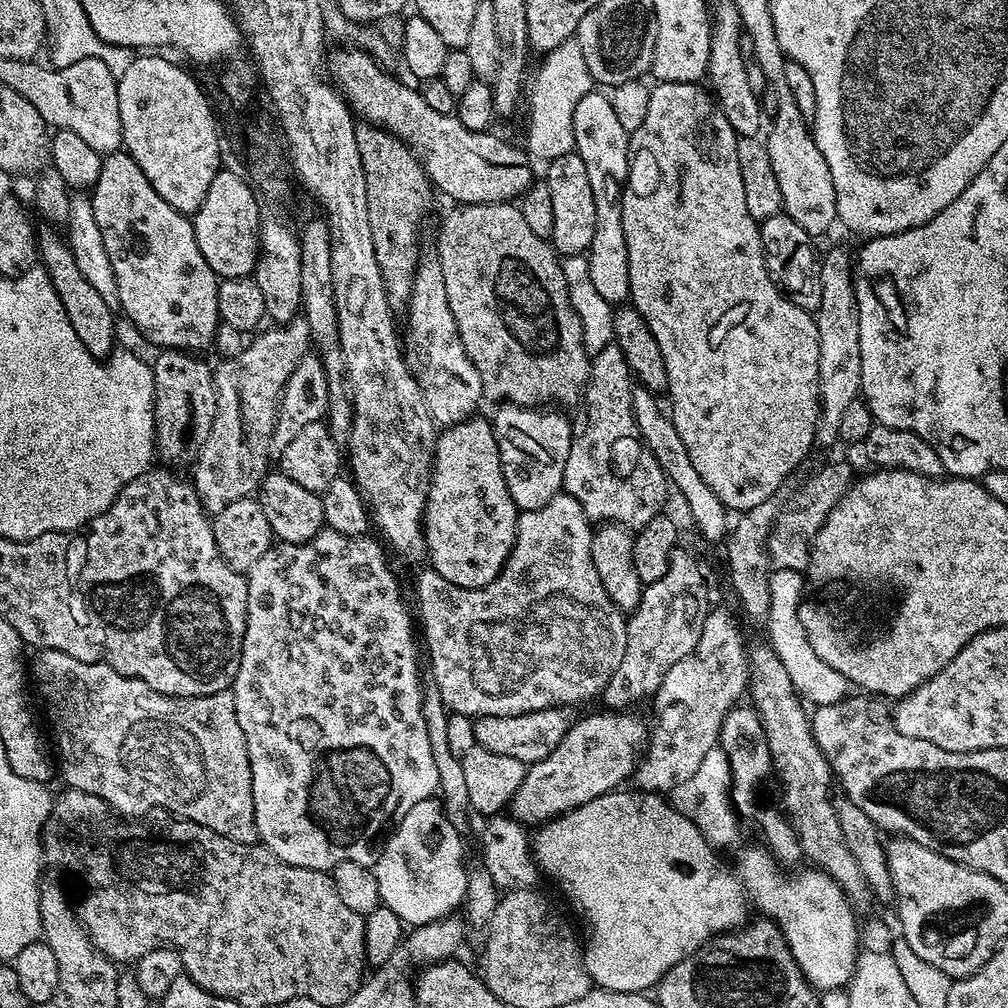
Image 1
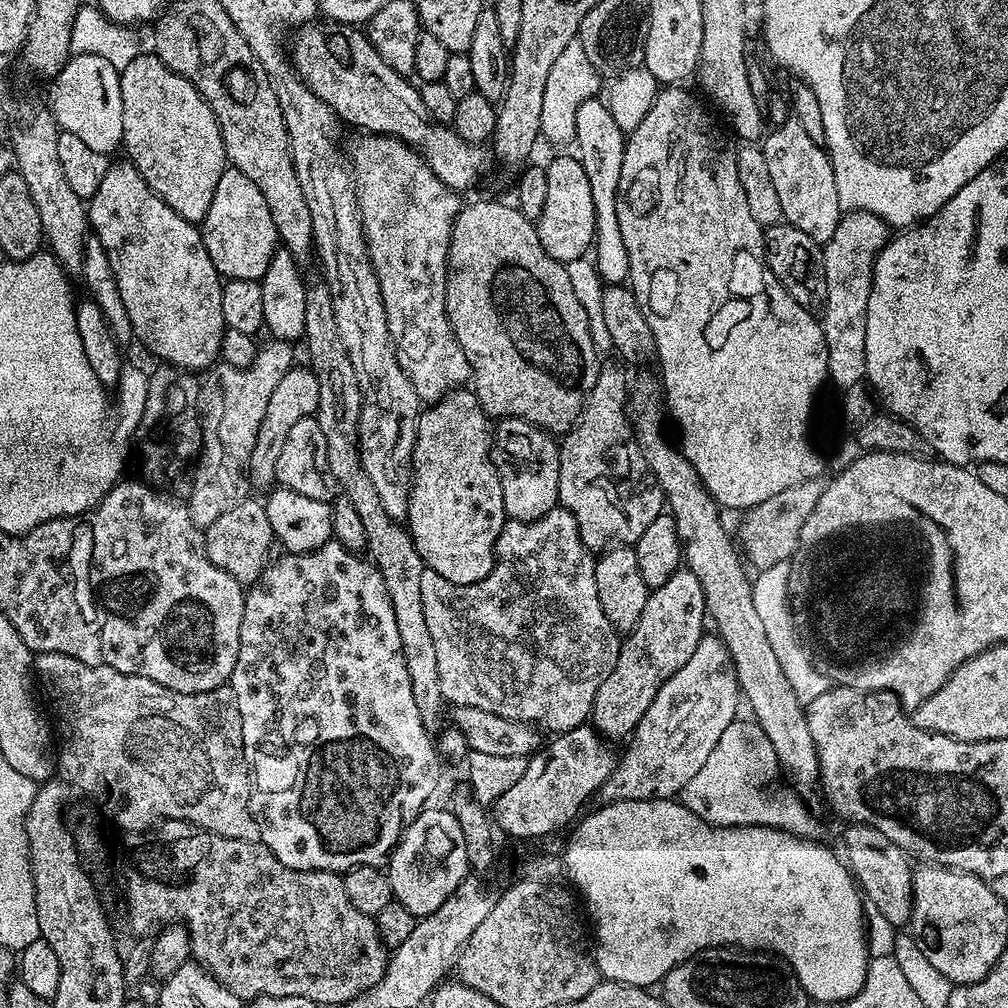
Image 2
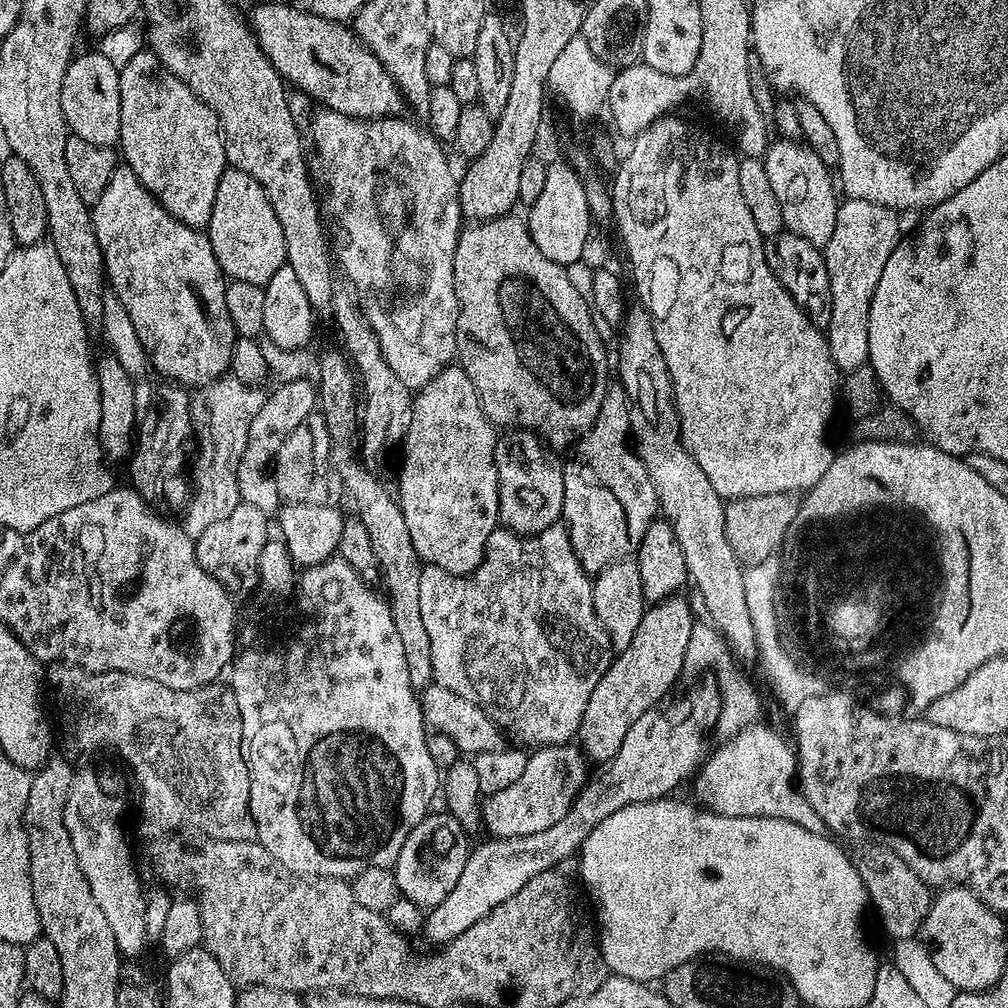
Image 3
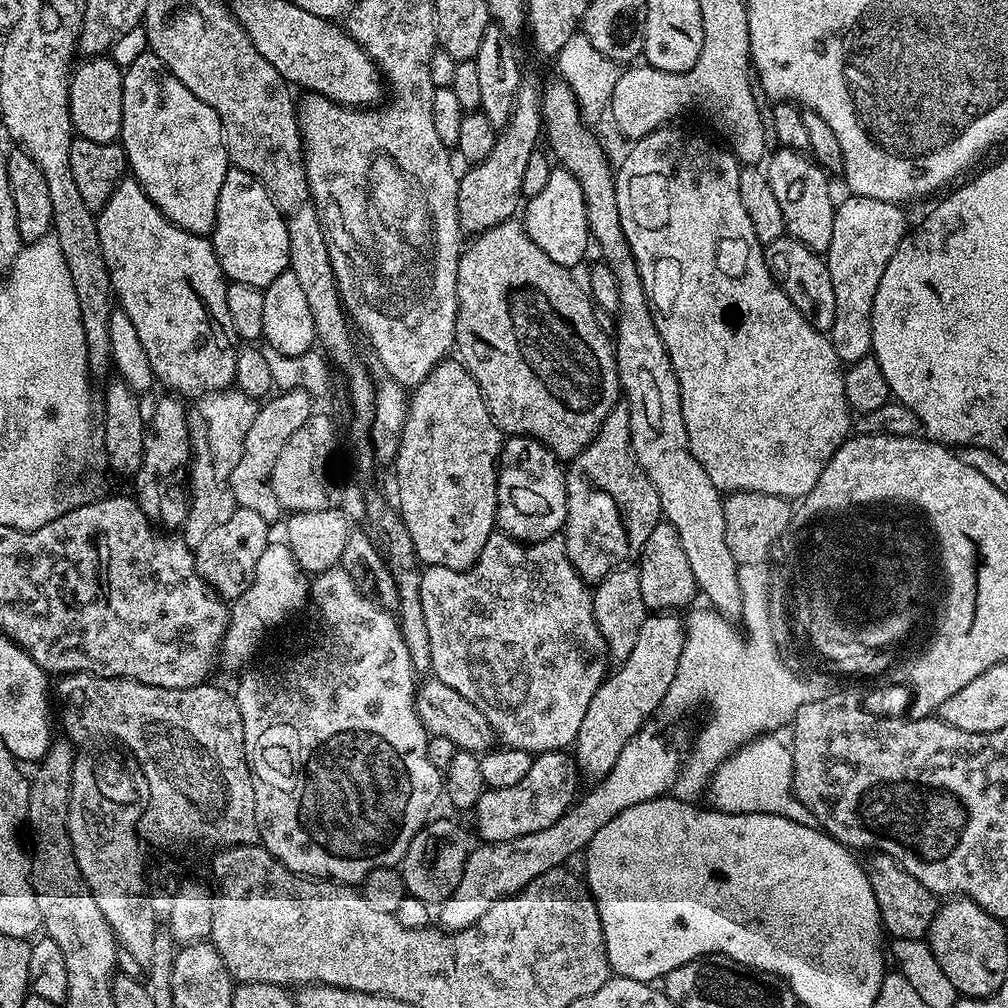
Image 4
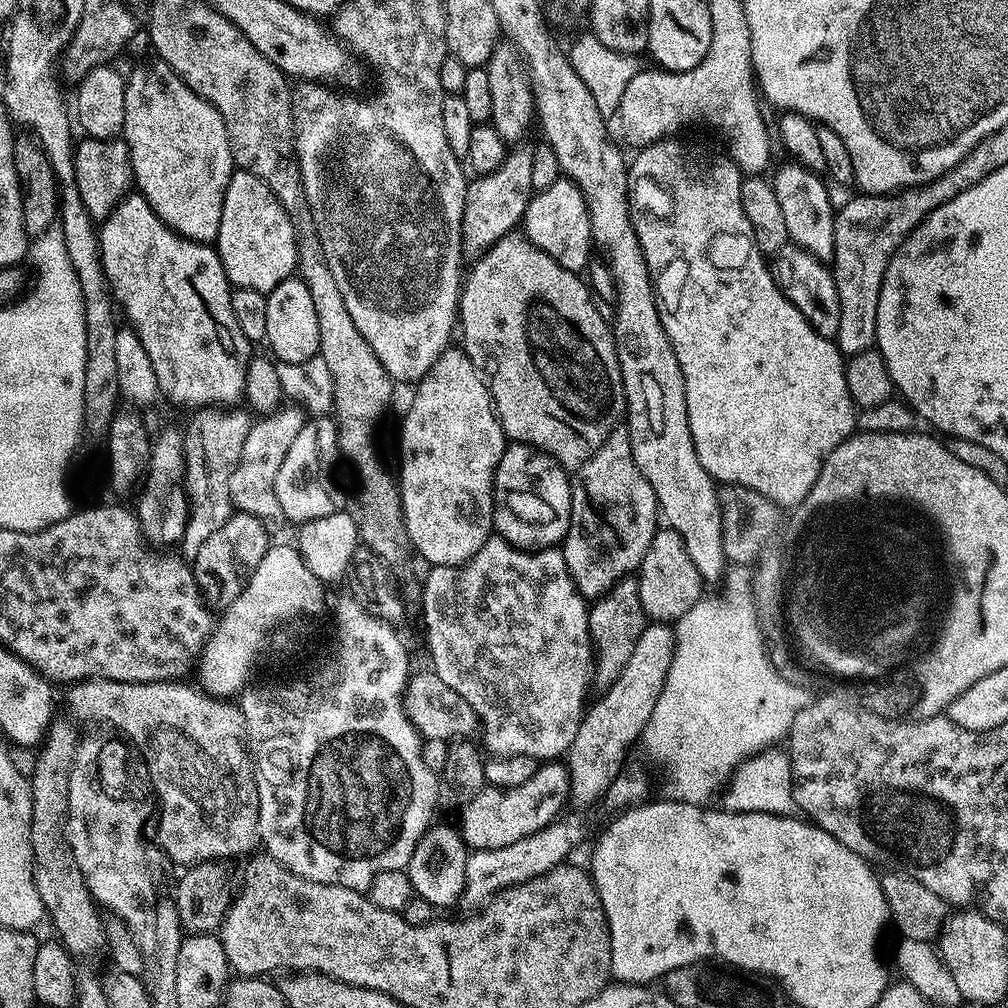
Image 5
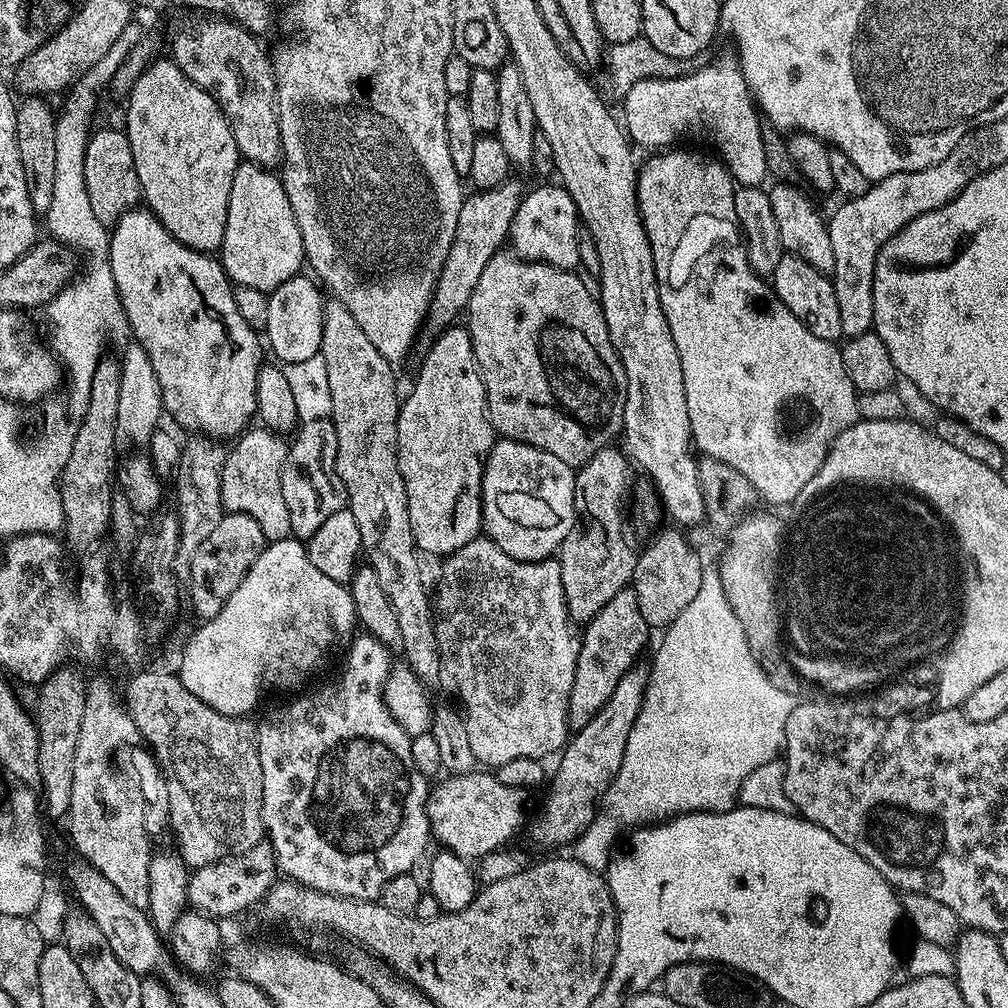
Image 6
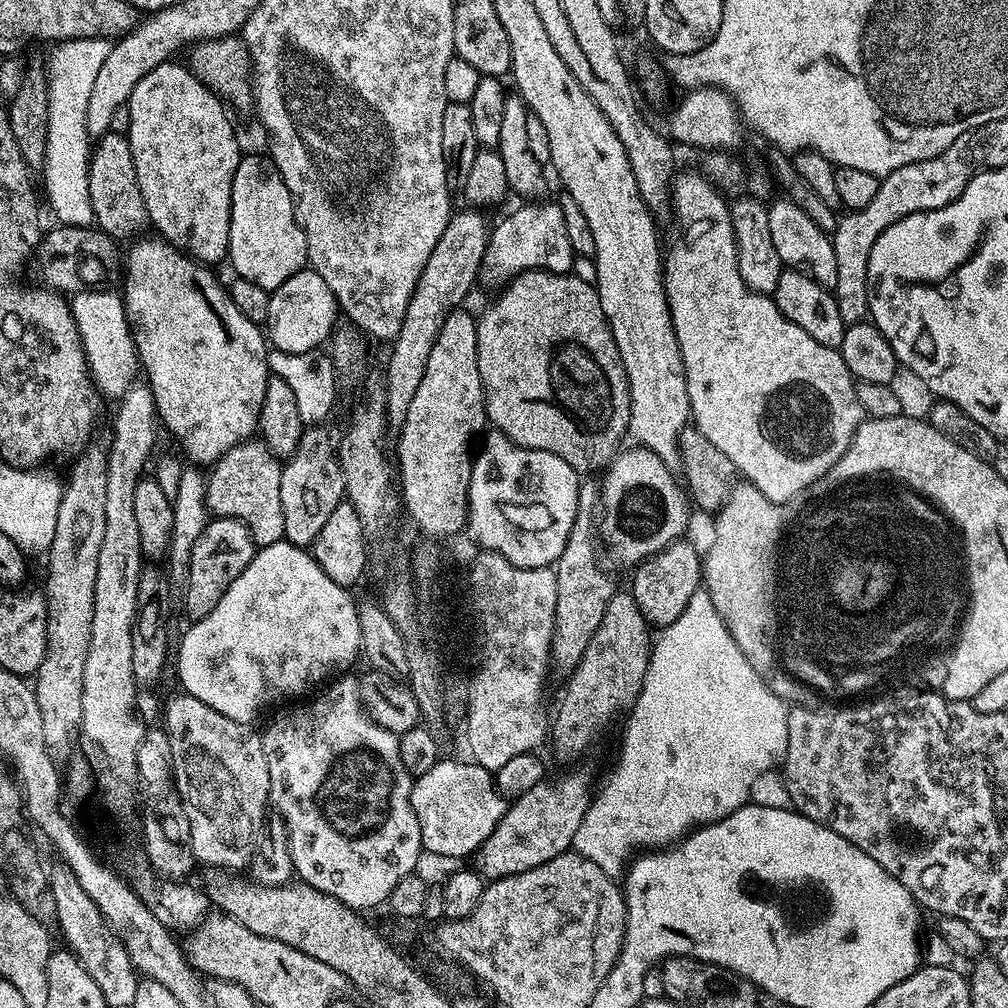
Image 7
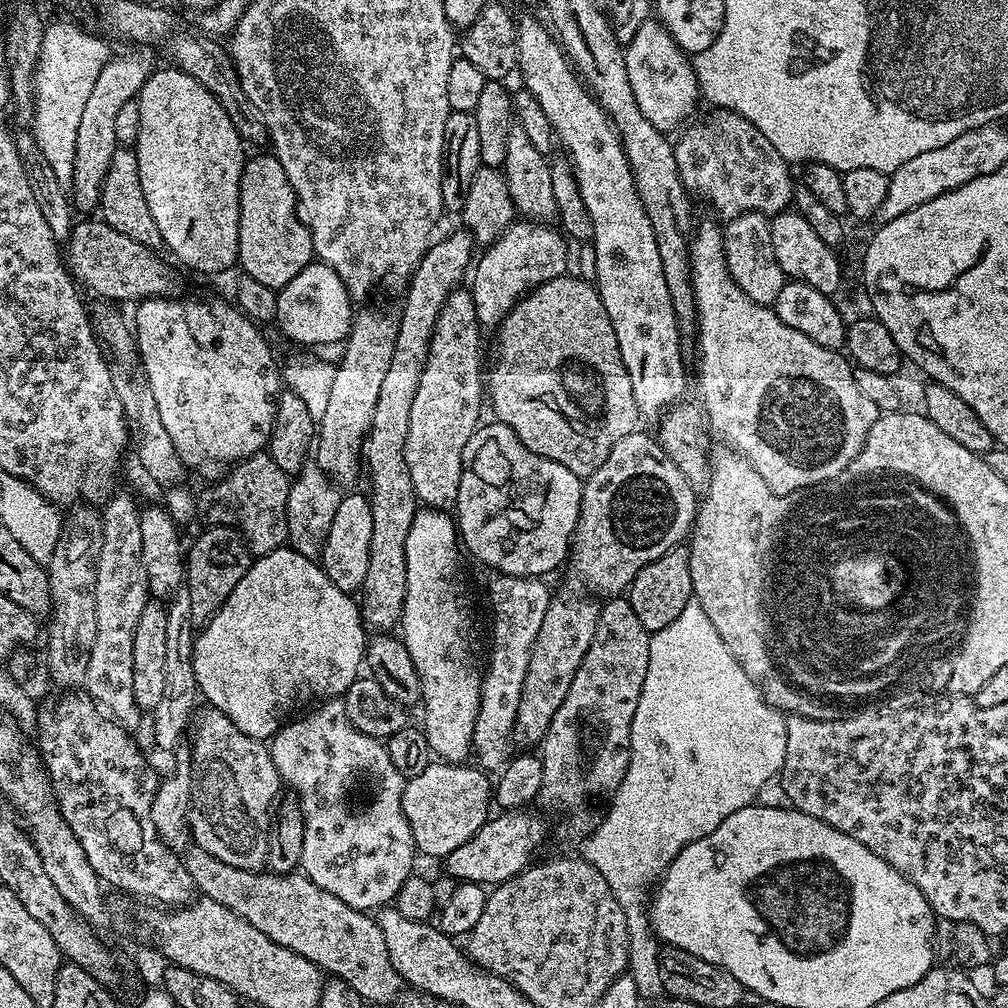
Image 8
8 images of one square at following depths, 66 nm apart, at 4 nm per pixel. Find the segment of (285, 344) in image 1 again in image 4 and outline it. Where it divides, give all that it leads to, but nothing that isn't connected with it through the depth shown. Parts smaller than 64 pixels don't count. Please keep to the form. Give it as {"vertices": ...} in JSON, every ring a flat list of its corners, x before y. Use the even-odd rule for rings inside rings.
{"vertices":[[221,390,218,392,205,392,195,397,187,405,188,414,188,440,192,443,192,458,190,461,190,503,188,517,182,529,182,539,189,548,195,550,214,530,214,526,222,526,226,518,230,518,232,511,238,506,232,497,230,474,234,474,234,466,238,466,238,458,242,458,242,446,246,442,246,433,250,431,250,422,256,417,257,401,251,400,245,392,239,390]]}

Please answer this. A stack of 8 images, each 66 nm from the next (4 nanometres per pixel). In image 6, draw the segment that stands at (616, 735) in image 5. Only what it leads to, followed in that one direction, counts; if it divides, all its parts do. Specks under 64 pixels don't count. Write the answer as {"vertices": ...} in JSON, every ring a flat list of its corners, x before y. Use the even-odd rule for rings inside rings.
{"vertices":[[634,666,624,675,622,682,614,686,614,694,610,694,598,714,594,714,594,718,590,718,586,726,575,729,574,735,559,753,560,765,547,781,548,793,544,796,544,805,533,820,531,817,526,828,534,843,541,844,544,848,556,848,559,844,571,845,596,817,604,791,610,786,610,782,614,782,618,766,622,766,630,730,634,730,638,710,648,689,649,669,640,667]]}

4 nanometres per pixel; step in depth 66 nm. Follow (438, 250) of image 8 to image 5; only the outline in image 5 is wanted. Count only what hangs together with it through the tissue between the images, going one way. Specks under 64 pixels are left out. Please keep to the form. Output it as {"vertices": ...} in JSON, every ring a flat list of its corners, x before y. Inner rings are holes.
{"vertices":[[516,146,505,155,498,170,477,175,466,190,466,202,462,210,462,252,465,257,479,258,484,251,503,236,508,235,523,221,524,211,533,191,530,182,532,148]]}

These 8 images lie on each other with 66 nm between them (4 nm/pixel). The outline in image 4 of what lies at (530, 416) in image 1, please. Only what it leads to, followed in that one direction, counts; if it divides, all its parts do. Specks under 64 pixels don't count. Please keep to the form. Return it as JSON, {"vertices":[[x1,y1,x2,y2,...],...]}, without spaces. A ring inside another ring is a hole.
{"vertices":[[508,436,500,449,496,482,499,531,521,542,550,540,563,529,567,513,568,482,561,461,530,436]]}

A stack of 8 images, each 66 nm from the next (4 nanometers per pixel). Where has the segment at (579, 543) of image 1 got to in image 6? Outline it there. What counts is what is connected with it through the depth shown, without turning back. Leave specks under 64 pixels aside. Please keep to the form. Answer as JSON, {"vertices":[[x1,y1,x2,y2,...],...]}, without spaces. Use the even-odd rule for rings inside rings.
{"vertices":[[477,538,466,542,451,556,443,561,440,568,440,585,434,588,434,623,436,641,440,651,440,662,445,673,452,675,456,688,460,691,460,700,464,703,462,715,466,726,466,735,470,738,470,746,474,750,477,765,487,766,495,770,502,762,511,762,513,758,534,758,540,760,553,752,559,753,570,739,568,723,568,699,574,686,574,672,578,666,581,633,573,624,566,610,566,594,562,590,562,570,559,559,515,560,510,558,496,543,487,538]]}

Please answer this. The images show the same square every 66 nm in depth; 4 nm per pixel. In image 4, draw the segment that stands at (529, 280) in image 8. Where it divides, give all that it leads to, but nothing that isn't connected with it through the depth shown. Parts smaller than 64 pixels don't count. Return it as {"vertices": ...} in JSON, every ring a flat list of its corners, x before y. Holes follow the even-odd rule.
{"vertices":[[553,167,544,189,523,205,522,223,532,241,542,250,552,253,554,262,558,262,563,268,571,270,585,259,584,251,587,250,588,244,590,248,590,233,582,186,578,186,574,174,570,174,566,169]]}

